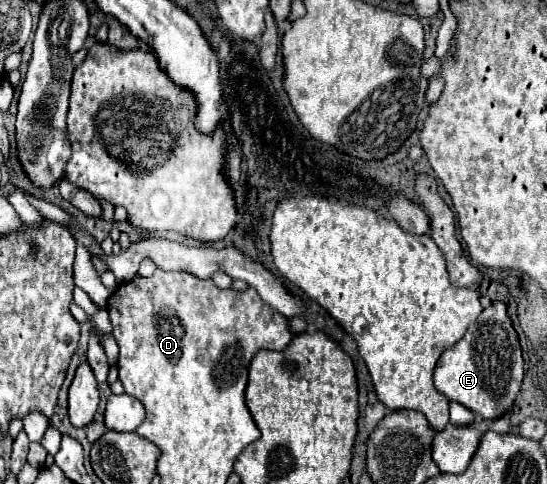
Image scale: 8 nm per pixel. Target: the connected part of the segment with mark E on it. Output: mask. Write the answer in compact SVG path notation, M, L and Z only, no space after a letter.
M493 301L455 345L443 349L443 355L435 365L433 381L437 391L441 391L449 401L465 405L483 419L495 419L513 403L521 389L523 373L525 361L513 321L507 315L507 305L503 301Z

